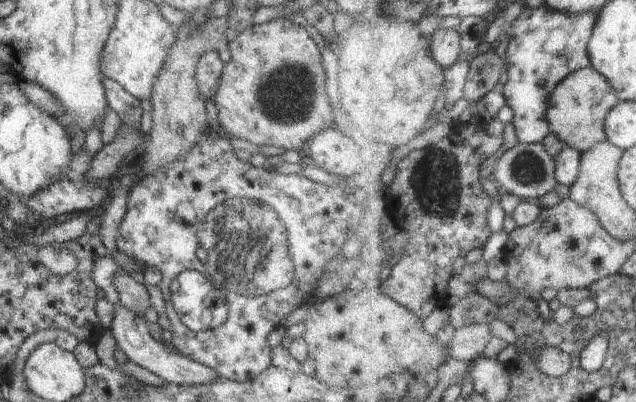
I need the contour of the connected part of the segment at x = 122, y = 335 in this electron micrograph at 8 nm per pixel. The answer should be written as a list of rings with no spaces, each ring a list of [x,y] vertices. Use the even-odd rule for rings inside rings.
[[[120,302],[114,304],[114,311],[111,332],[118,348],[125,352],[127,359],[136,362],[143,368],[147,368],[159,378],[166,380],[167,383],[191,386],[216,382],[215,377],[218,375],[213,369],[183,356],[162,340],[158,341],[153,338],[149,333],[148,324],[143,313],[134,313],[132,310],[126,309]]]

